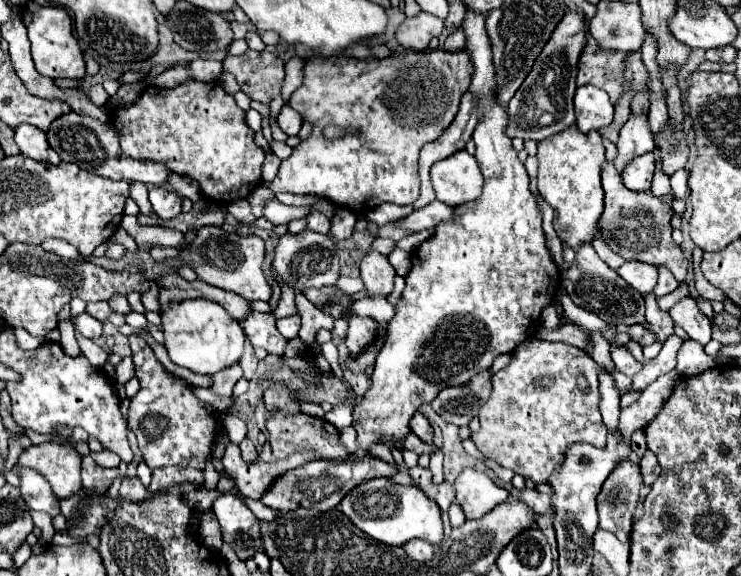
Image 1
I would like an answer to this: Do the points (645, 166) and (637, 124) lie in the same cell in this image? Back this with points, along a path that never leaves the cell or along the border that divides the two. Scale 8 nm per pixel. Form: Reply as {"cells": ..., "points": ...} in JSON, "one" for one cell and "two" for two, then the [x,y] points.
{"cells":"two","points":[[622,173],[623,170],[626,167],[628,167],[629,162],[632,162],[633,158],[641,157],[643,154],[655,151]]}

